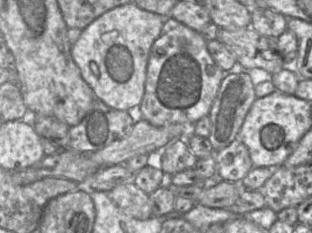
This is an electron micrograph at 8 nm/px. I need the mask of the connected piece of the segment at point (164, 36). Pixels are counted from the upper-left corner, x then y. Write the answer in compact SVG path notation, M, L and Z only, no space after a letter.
M166 17L161 33L153 42L149 53L145 91L139 104L143 119L154 126L174 123L194 125L202 117L208 116L225 74L226 72L215 63L210 55L207 40L200 32L172 17Z

